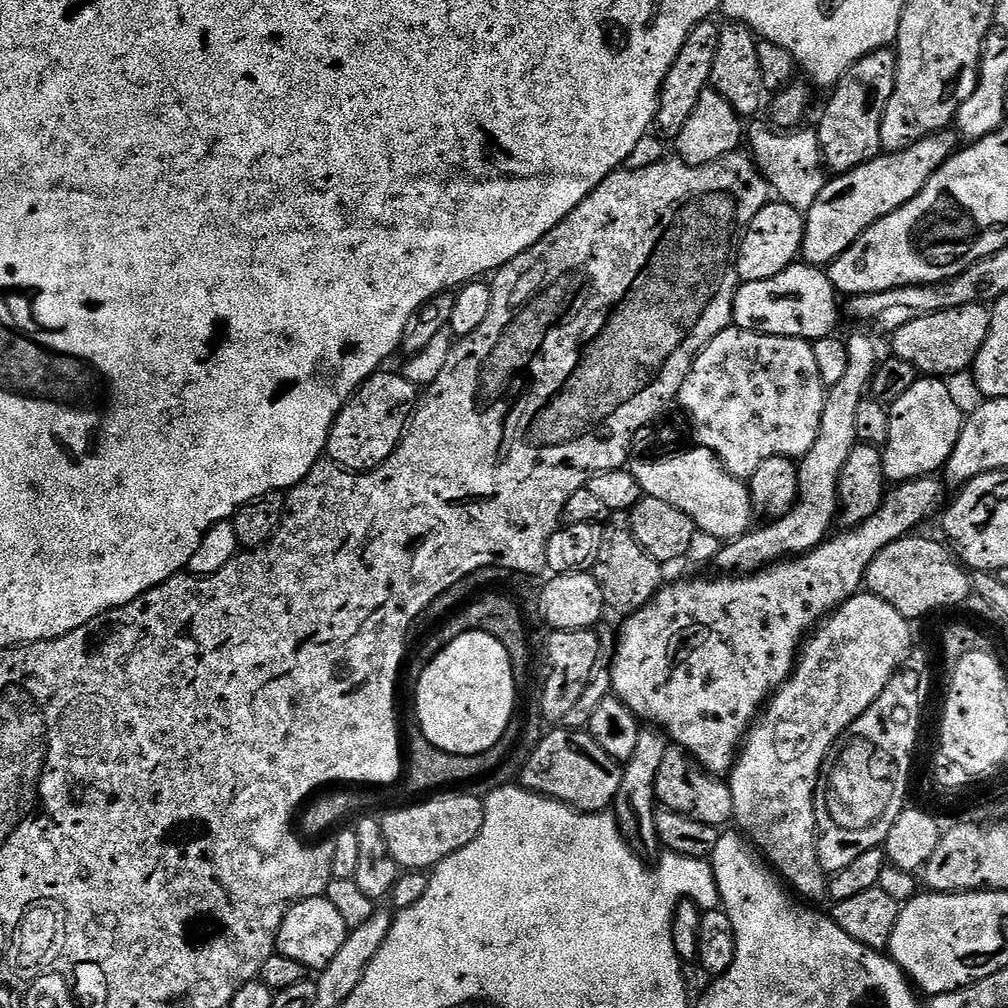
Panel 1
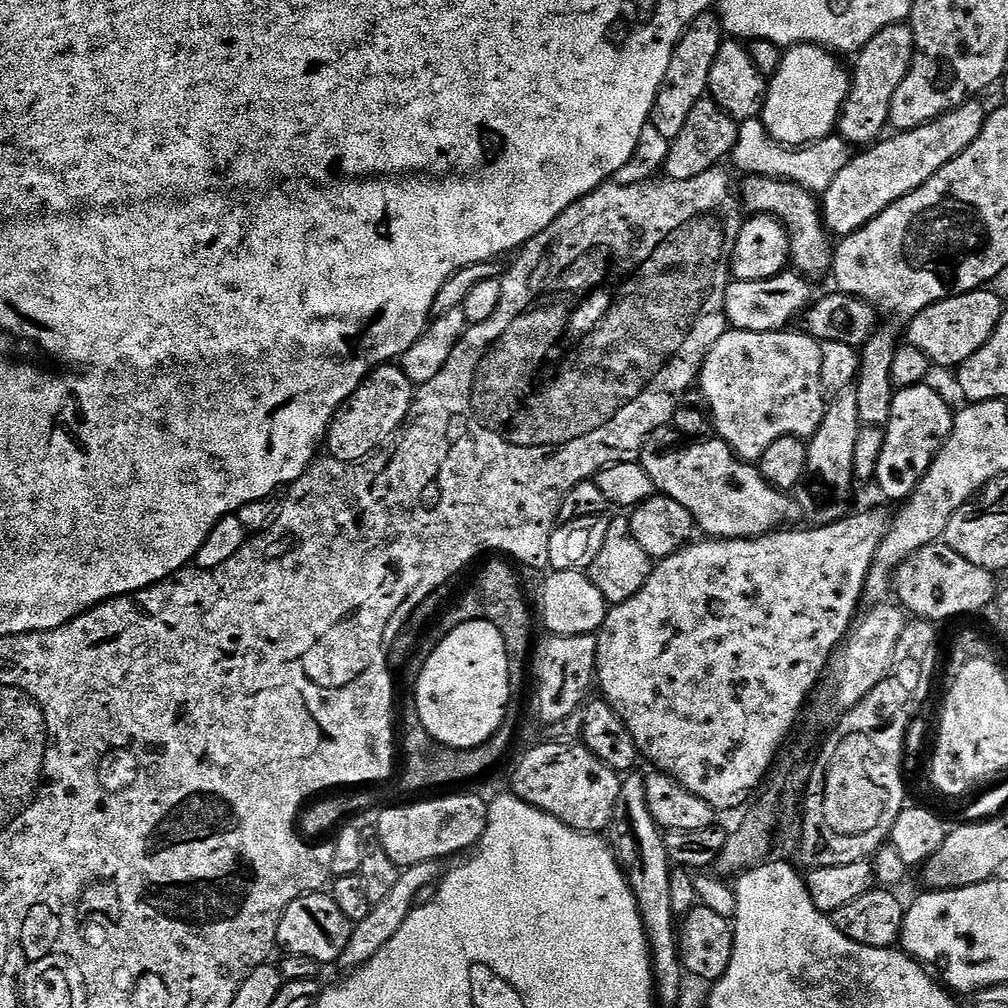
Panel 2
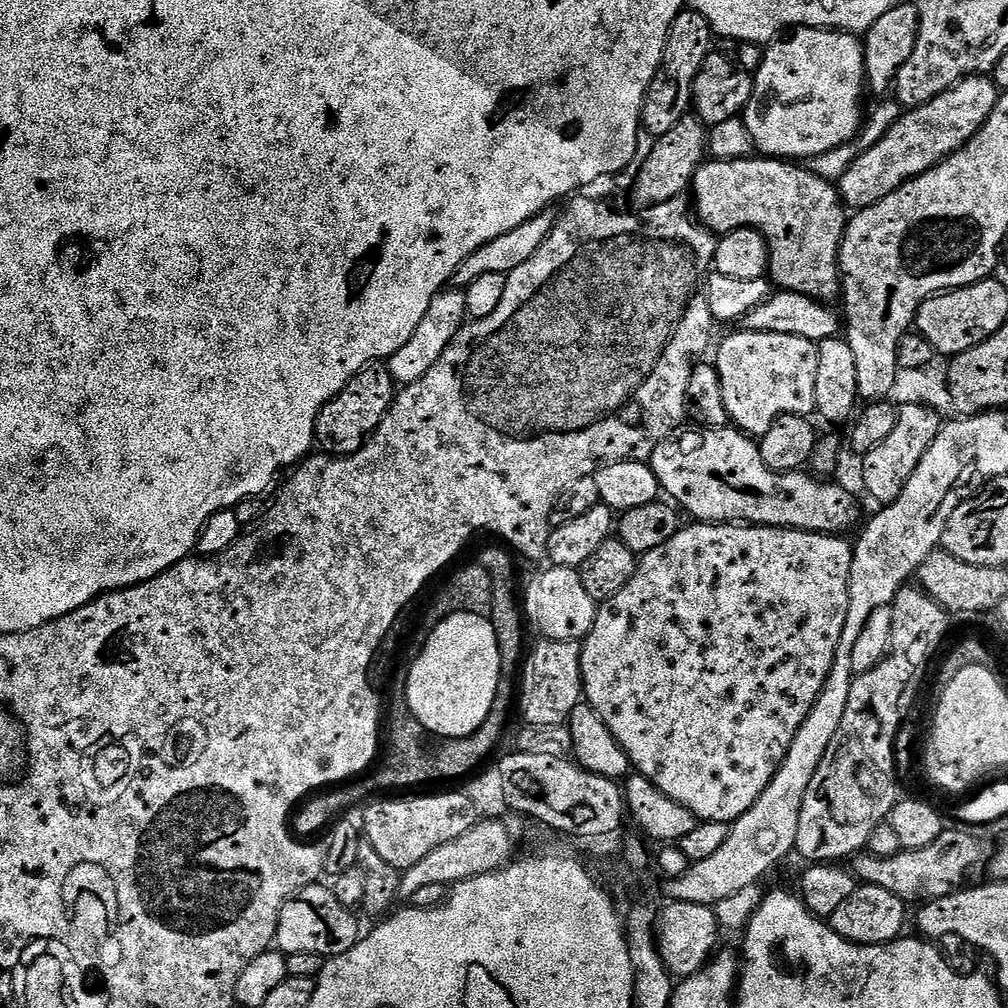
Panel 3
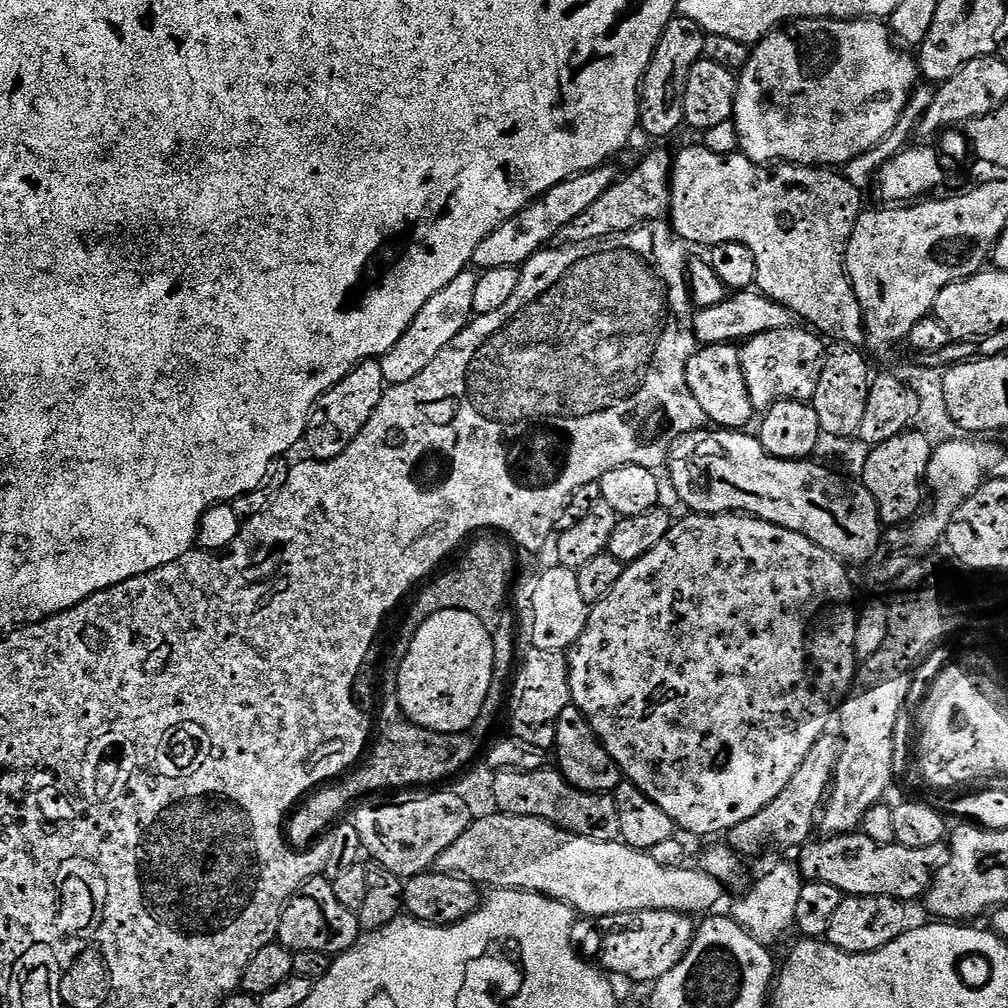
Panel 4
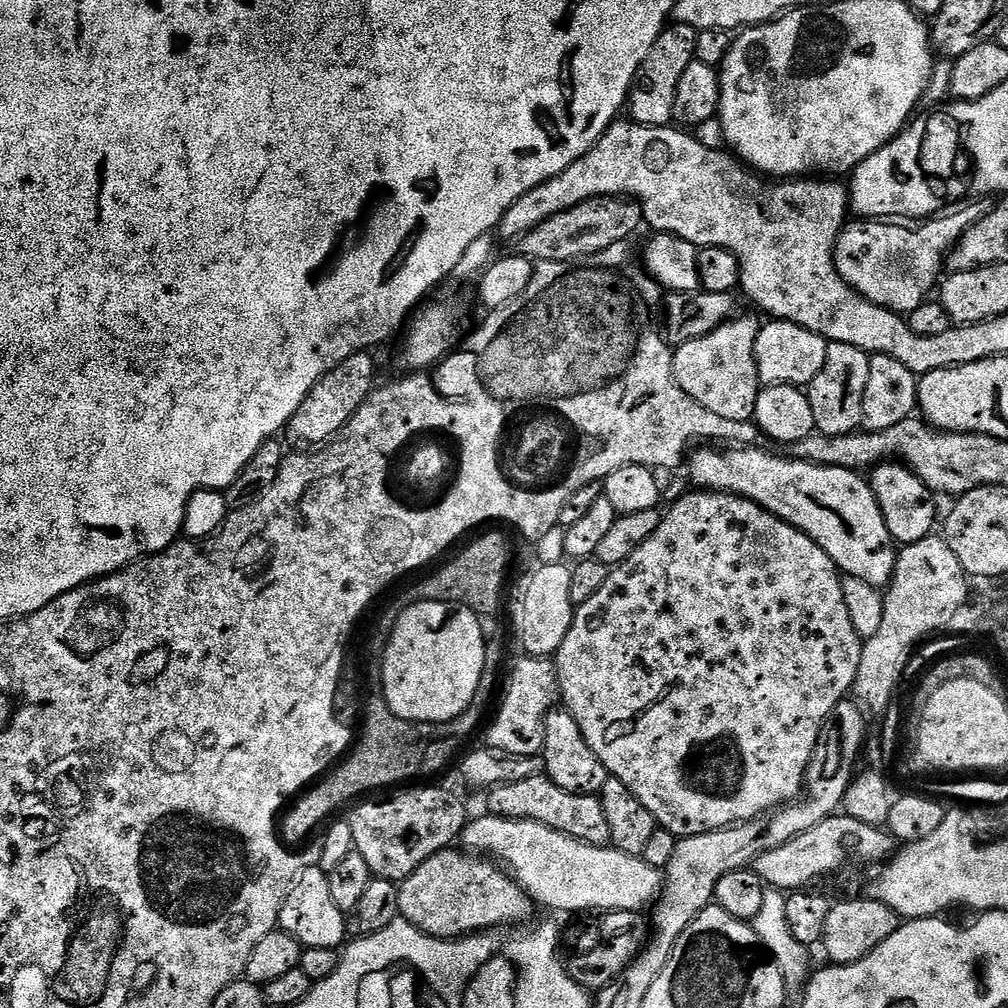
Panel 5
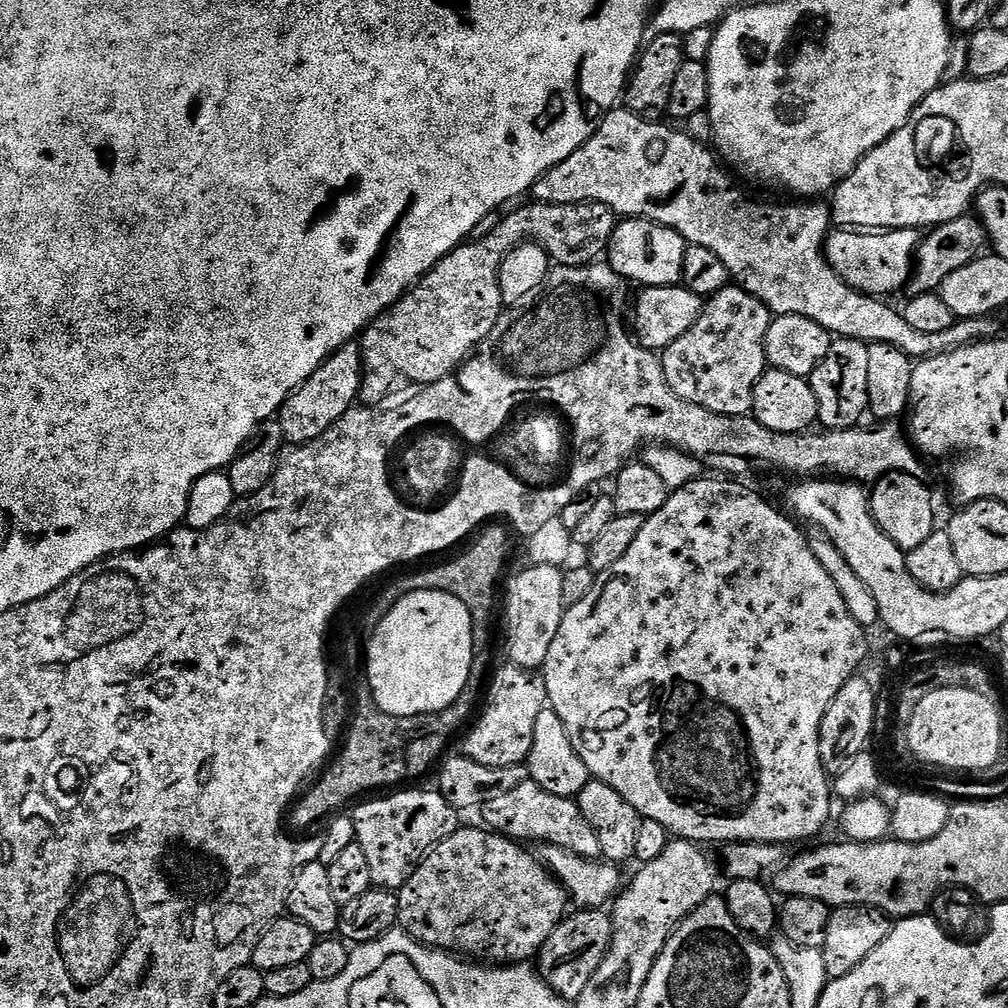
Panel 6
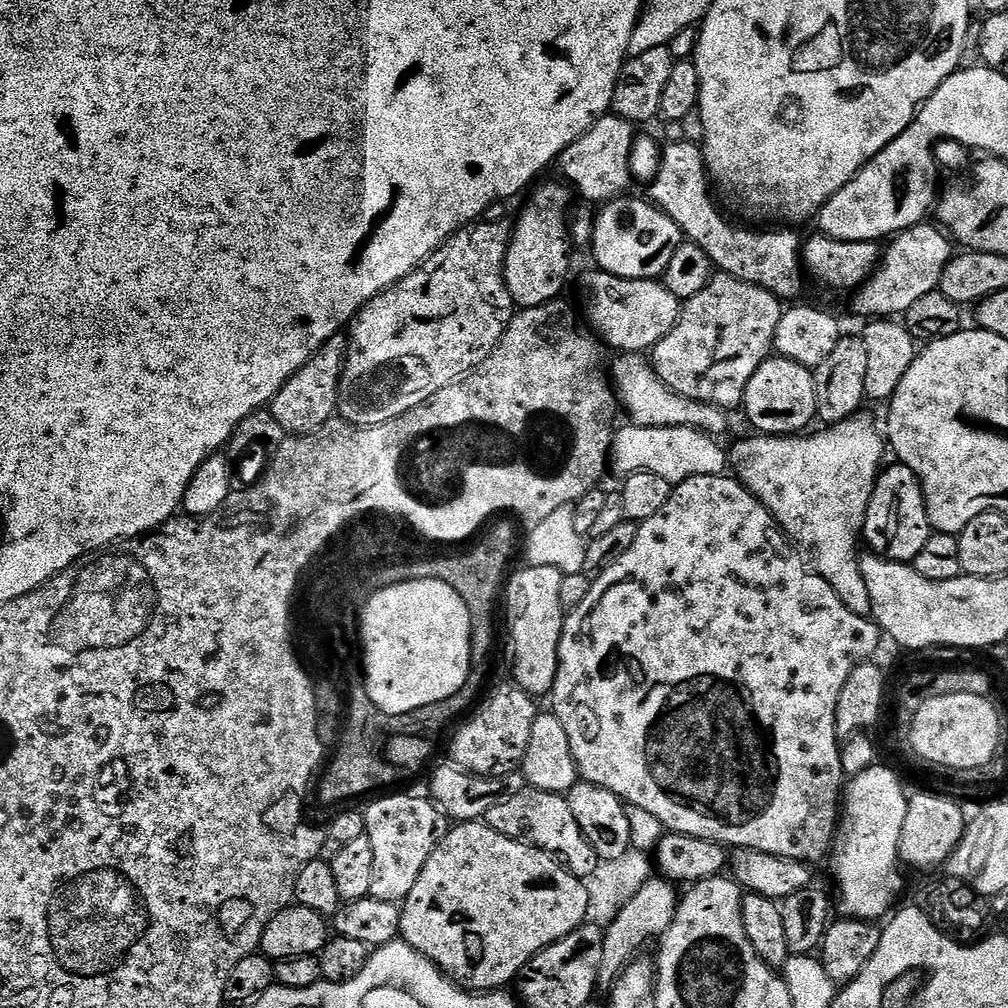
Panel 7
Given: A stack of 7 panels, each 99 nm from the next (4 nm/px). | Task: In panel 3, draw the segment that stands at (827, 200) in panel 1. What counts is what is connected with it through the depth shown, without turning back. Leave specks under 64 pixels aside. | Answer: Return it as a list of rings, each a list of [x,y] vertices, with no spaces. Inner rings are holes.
[[[987,75],[967,76],[930,102],[905,111],[900,120],[890,126],[886,138],[882,138],[878,146],[870,146],[870,150],[866,150],[866,154],[862,154],[854,166],[846,170],[838,182],[841,200],[852,210],[869,208],[894,194],[894,190],[901,188],[908,180],[935,168],[974,138],[986,118],[990,118],[997,99],[998,89],[991,78]]]

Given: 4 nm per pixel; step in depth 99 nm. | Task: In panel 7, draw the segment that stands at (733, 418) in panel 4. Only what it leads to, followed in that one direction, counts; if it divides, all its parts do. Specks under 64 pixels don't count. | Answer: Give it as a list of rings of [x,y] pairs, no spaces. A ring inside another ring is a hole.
[[[723,274],[713,275],[712,280],[702,290],[698,290],[698,294],[694,294],[694,298],[683,301],[680,317],[674,326],[674,330],[670,330],[670,334],[666,334],[666,338],[662,338],[662,342],[658,342],[650,349],[650,363],[652,369],[658,374],[658,378],[672,392],[677,392],[680,396],[685,396],[688,400],[697,400],[699,404],[710,404],[713,408],[723,408],[725,410],[739,409],[744,402],[746,394],[746,386],[750,382],[750,378],[754,378],[754,370],[758,370],[758,366],[762,366],[762,362],[768,359],[770,353],[775,347],[778,323],[784,313],[784,306],[780,298],[768,292],[764,288],[754,286],[750,282],[742,282],[733,276]]]

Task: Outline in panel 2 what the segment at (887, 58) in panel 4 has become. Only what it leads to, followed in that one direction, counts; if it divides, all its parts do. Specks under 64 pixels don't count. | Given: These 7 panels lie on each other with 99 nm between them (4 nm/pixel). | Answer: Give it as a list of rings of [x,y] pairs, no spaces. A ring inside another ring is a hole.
[[[794,44],[781,55],[780,65],[768,80],[764,108],[759,118],[771,140],[802,148],[836,132],[836,123],[848,97],[850,72],[829,49],[818,44]]]

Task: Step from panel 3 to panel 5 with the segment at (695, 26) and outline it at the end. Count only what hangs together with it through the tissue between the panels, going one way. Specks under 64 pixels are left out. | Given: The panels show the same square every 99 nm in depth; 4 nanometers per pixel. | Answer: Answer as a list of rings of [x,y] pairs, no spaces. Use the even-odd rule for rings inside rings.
[[[672,22],[665,27],[658,42],[650,46],[650,54],[646,54],[642,66],[638,66],[636,76],[632,79],[632,90],[626,101],[627,111],[632,111],[630,116],[635,123],[651,128],[666,128],[673,123],[678,81],[682,79],[686,66],[690,66],[690,62],[696,59],[696,34],[697,29],[690,25]]]

